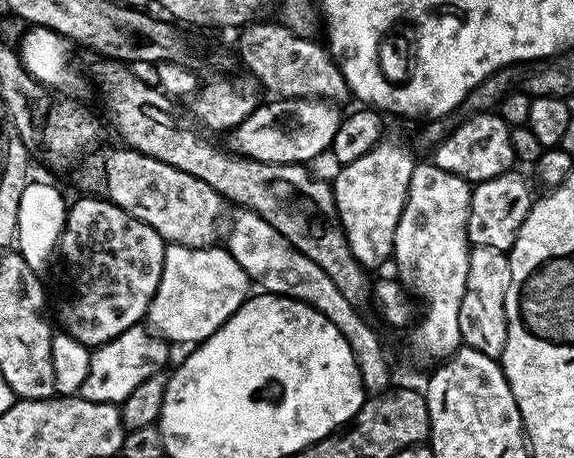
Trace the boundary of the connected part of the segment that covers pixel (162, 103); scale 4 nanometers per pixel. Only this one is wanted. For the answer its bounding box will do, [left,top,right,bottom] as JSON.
[95,59,372,307]

